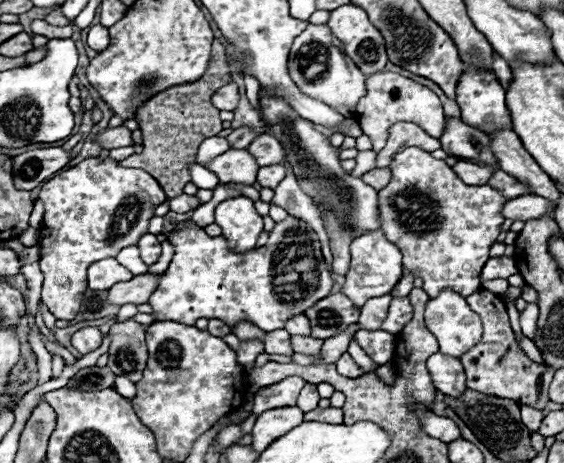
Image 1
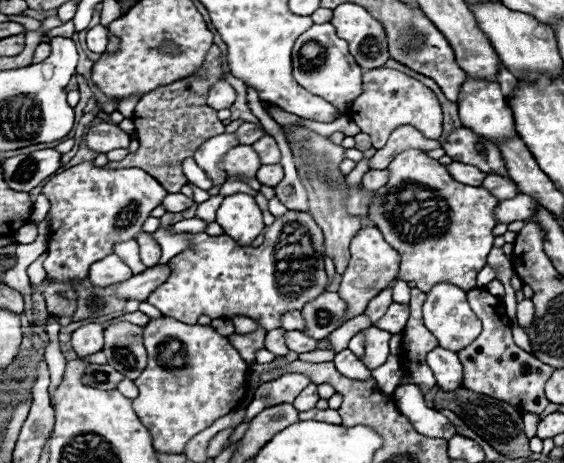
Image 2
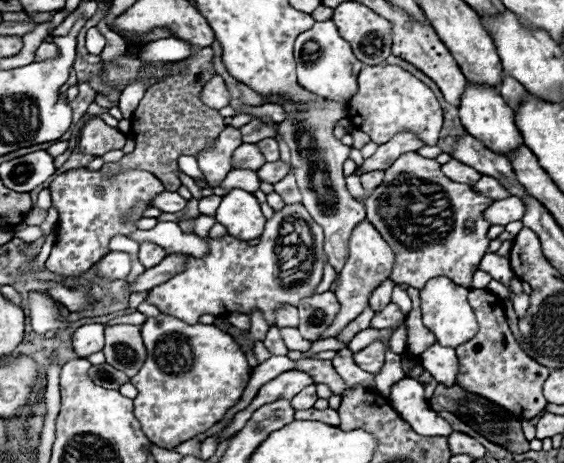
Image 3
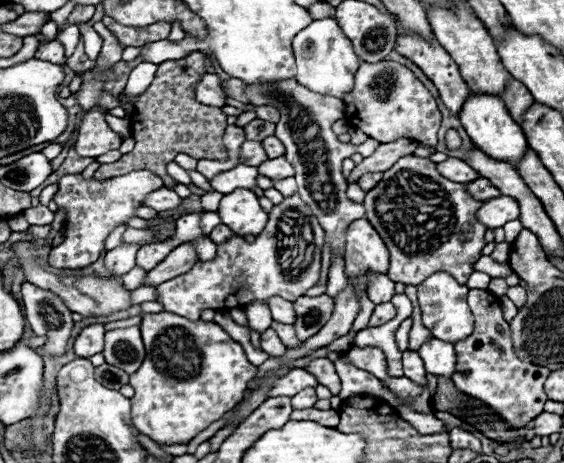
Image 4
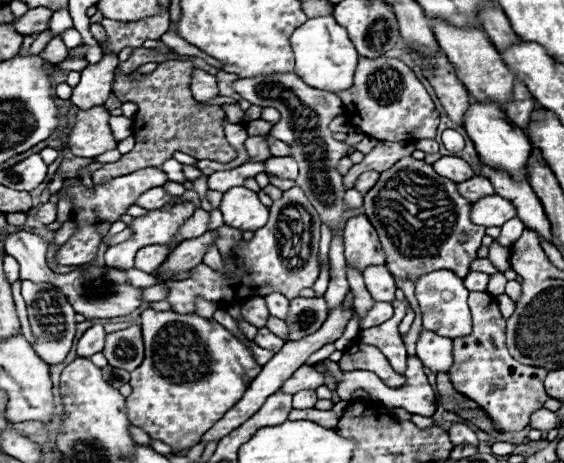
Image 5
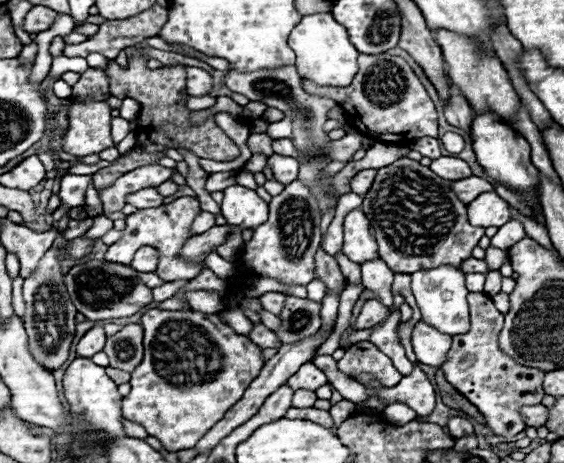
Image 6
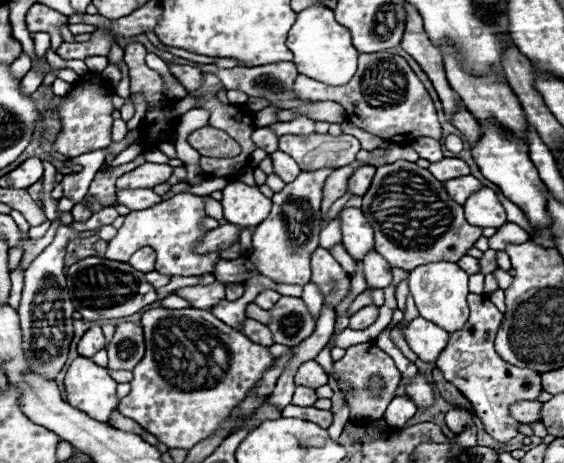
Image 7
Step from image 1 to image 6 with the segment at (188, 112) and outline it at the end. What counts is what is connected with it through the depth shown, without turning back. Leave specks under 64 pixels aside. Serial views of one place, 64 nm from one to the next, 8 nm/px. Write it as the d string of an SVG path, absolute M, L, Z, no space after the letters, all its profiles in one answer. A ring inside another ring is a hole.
M134 52L130 56L130 66L122 70L120 66L106 68L106 76L110 82L110 94L112 96L130 96L140 102L140 116L138 116L138 128L136 128L136 138L138 144L134 146L134 152L130 152L122 162L114 162L106 168L100 168L94 176L94 188L100 192L108 186L114 184L114 180L134 168L146 166L146 164L156 164L160 156L164 156L166 148L178 148L184 146L192 150L200 158L210 158L210 160L234 160L240 154L240 148L214 124L214 118L208 118L204 124L190 126L188 124L188 114L190 110L186 108L186 72L184 66L164 66L158 70L146 68L146 60L138 60L140 52Z

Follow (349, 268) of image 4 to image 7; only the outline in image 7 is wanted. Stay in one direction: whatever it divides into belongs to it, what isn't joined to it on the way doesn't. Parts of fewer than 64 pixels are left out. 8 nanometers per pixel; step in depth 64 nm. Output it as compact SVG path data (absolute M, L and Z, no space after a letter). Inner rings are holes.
M344 208L340 212L340 228L342 244L354 260L360 260L374 248L374 232L360 208Z

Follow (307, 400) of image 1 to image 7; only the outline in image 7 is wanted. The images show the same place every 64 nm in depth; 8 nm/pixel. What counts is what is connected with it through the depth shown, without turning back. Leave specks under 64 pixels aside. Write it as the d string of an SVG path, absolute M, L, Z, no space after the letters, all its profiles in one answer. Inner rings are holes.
M296 386L294 388L294 396L292 396L292 404L298 404L298 406L306 406L306 404L314 404L316 402L316 392L312 388L306 388L306 386Z

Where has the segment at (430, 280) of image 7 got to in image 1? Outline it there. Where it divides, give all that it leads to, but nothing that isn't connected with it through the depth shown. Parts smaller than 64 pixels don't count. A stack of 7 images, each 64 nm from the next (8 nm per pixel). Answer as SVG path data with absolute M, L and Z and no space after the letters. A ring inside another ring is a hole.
M440 290L436 298L430 298L426 304L426 326L438 338L440 352L448 352L448 356L462 356L466 348L472 348L482 336L482 322L476 312L470 310L466 298L454 290Z

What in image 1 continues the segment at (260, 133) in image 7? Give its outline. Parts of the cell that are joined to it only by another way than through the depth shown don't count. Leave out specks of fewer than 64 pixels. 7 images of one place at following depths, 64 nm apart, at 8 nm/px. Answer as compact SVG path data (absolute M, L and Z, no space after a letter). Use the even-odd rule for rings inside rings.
M230 148L222 156L214 158L206 168L212 170L222 184L236 182L236 184L250 186L256 182L256 172L260 166L256 164L256 158L246 148L238 148L238 150Z

